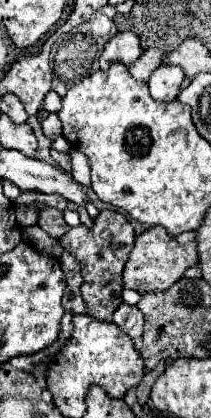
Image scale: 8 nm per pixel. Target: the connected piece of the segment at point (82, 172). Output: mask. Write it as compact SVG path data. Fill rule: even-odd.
M75 148L69 150L69 156L71 156L71 160L73 160L73 170L71 170L73 178L75 178L79 184L89 186L89 184L91 184L91 166L89 166L87 156L85 156L83 152L75 150Z

